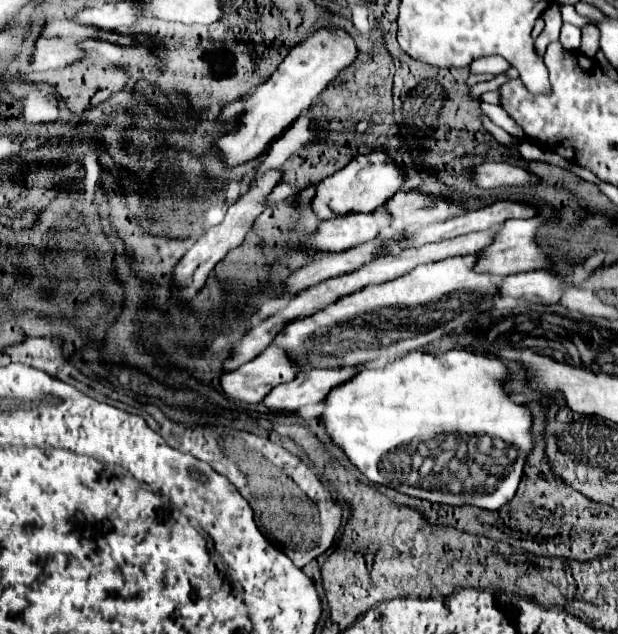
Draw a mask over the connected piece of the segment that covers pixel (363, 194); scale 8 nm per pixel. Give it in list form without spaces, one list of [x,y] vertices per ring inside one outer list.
[[[372,151],[368,155],[356,155],[344,169],[318,183],[314,197],[314,211],[320,219],[330,219],[344,213],[370,213],[392,199],[406,183],[406,169],[394,161],[388,151]]]

